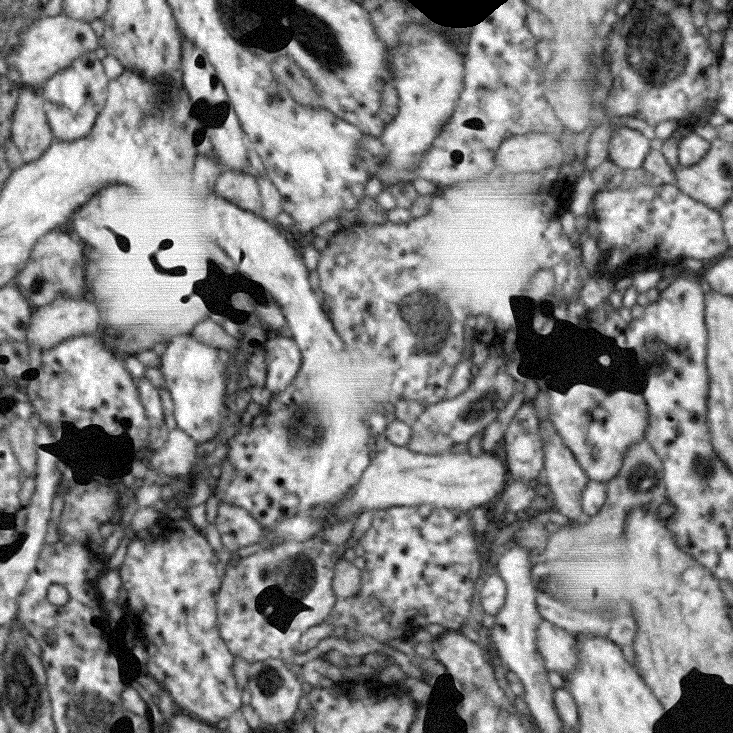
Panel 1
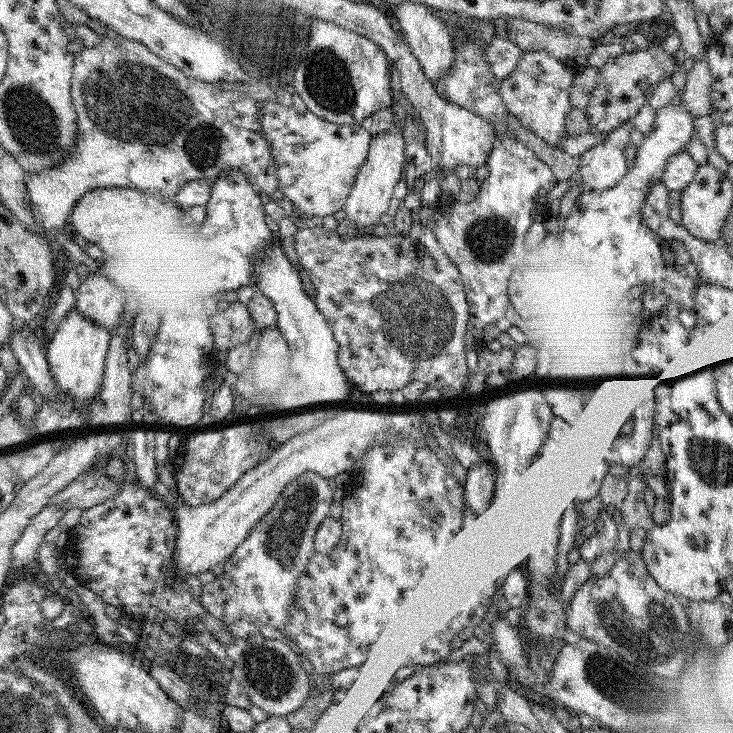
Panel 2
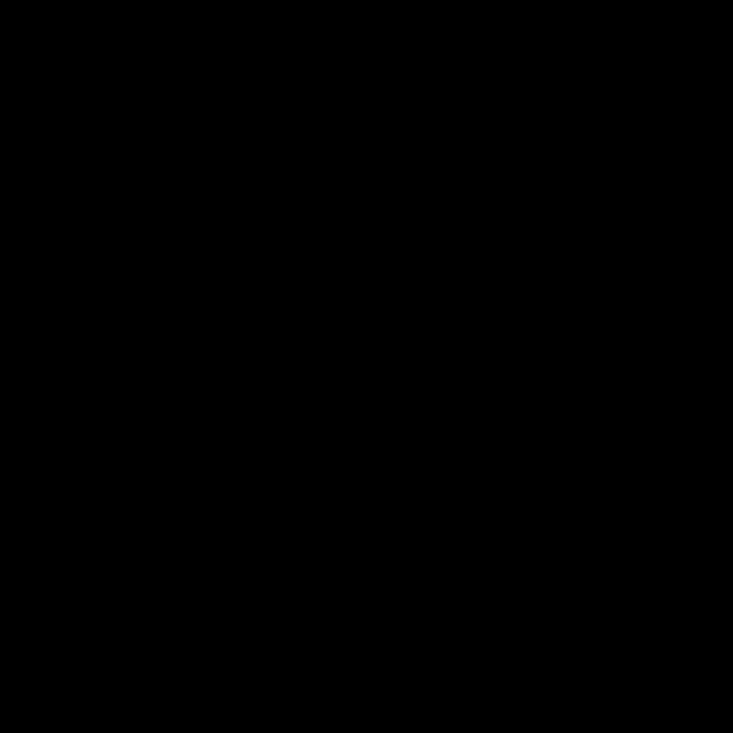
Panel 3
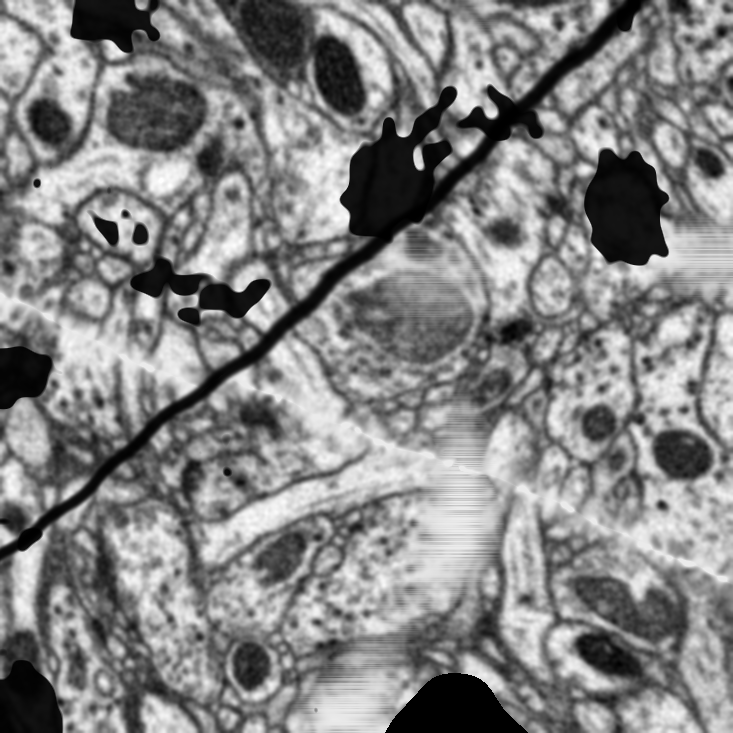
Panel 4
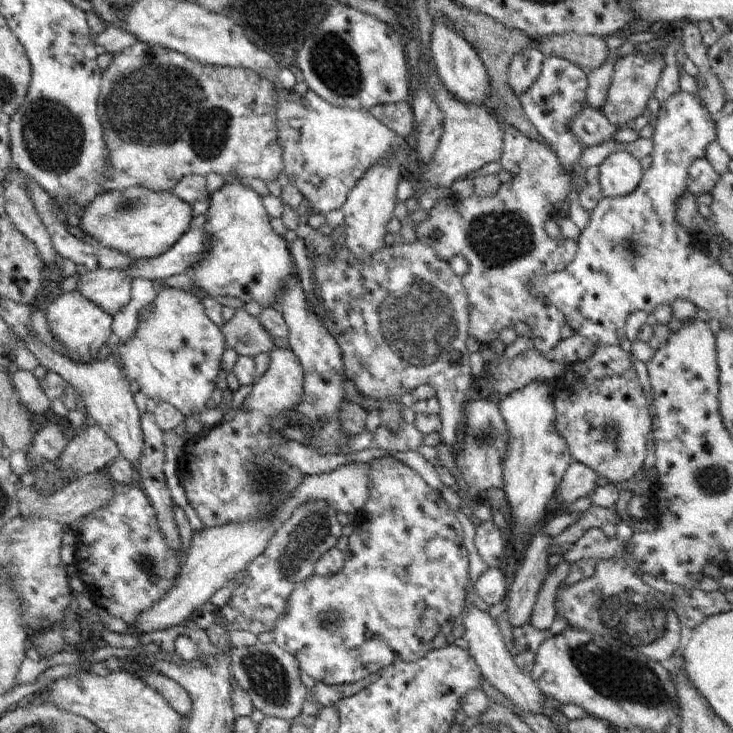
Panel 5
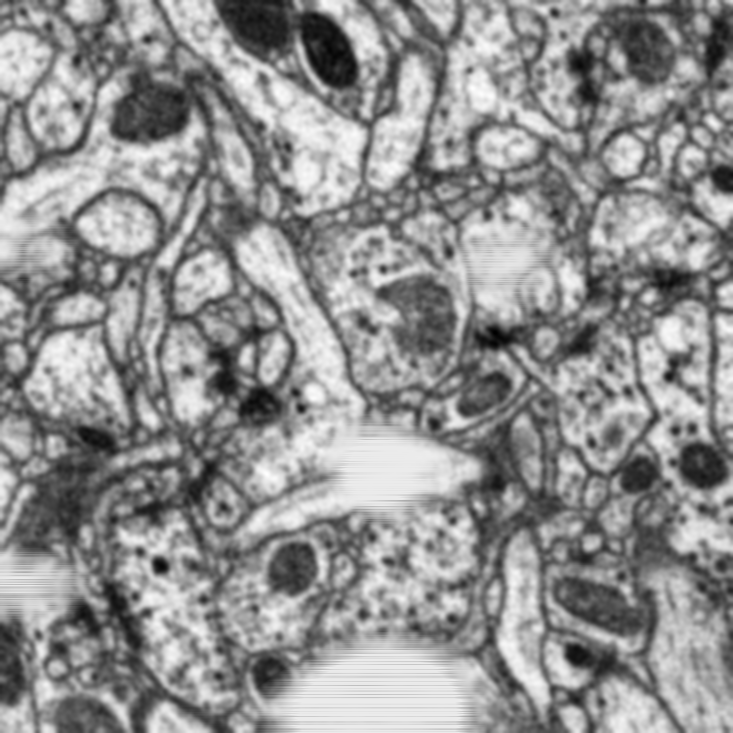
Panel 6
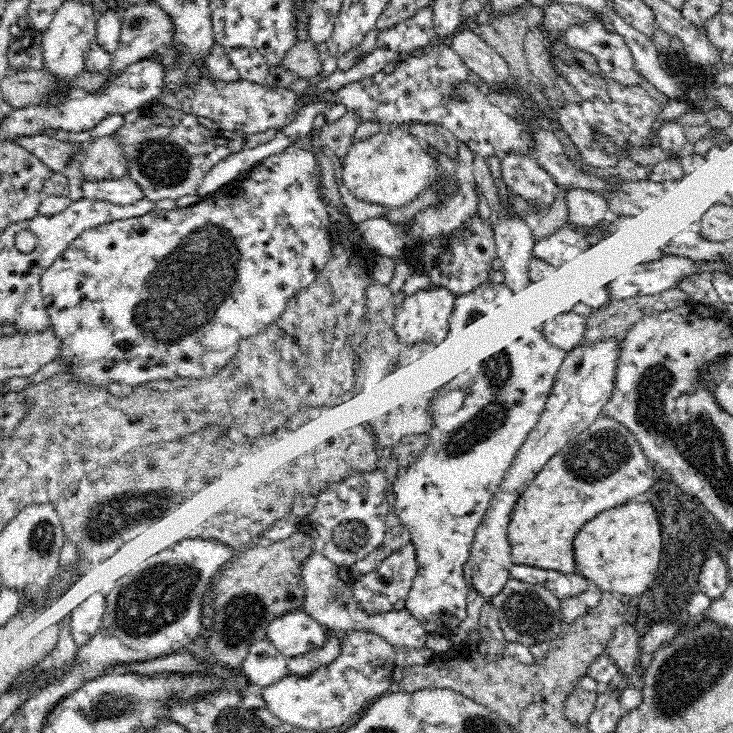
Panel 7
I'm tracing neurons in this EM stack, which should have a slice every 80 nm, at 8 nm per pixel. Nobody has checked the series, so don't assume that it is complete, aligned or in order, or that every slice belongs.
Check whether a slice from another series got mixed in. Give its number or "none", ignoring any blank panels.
7

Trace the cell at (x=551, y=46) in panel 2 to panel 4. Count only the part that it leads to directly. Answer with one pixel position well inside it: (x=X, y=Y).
(x=504, y=31)

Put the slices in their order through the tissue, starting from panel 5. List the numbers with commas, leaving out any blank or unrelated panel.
5, 2, 4, 6, 1

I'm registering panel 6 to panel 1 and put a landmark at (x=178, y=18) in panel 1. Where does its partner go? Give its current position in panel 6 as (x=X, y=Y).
(x=179, y=27)

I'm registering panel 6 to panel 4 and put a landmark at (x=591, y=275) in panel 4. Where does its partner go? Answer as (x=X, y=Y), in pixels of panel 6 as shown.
(x=584, y=279)

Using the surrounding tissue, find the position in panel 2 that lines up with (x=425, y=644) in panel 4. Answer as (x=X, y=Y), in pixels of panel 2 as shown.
(x=458, y=662)

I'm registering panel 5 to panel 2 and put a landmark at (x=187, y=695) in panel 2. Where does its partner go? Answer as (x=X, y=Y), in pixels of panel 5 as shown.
(x=201, y=712)

